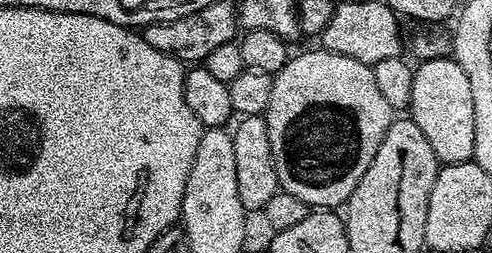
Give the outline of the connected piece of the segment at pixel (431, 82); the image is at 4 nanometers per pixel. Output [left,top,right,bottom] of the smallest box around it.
[409,57,475,166]

